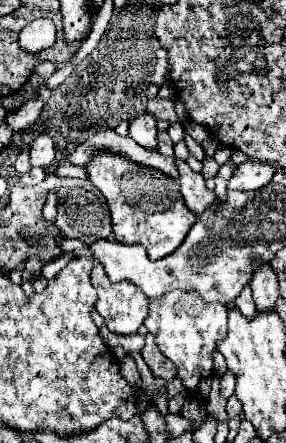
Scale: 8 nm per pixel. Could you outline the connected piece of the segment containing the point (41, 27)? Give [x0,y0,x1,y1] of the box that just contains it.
[19,20,56,52]

